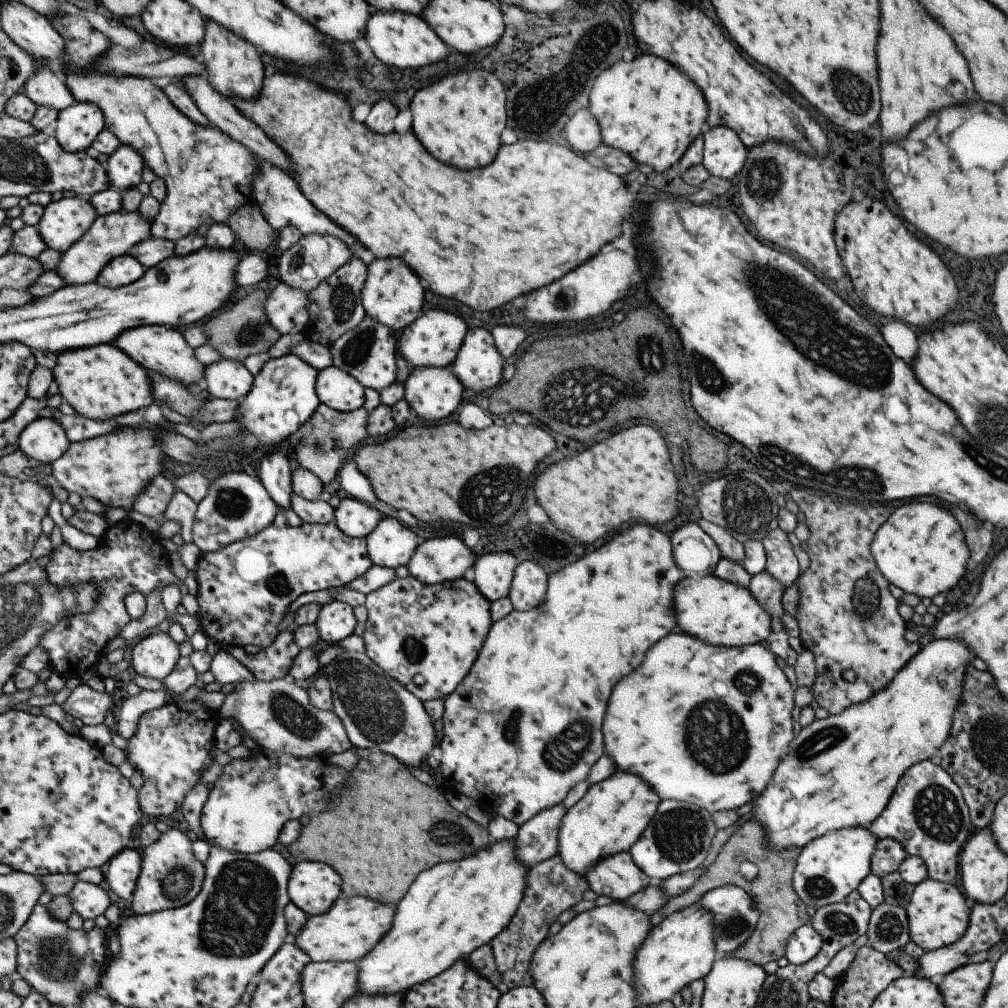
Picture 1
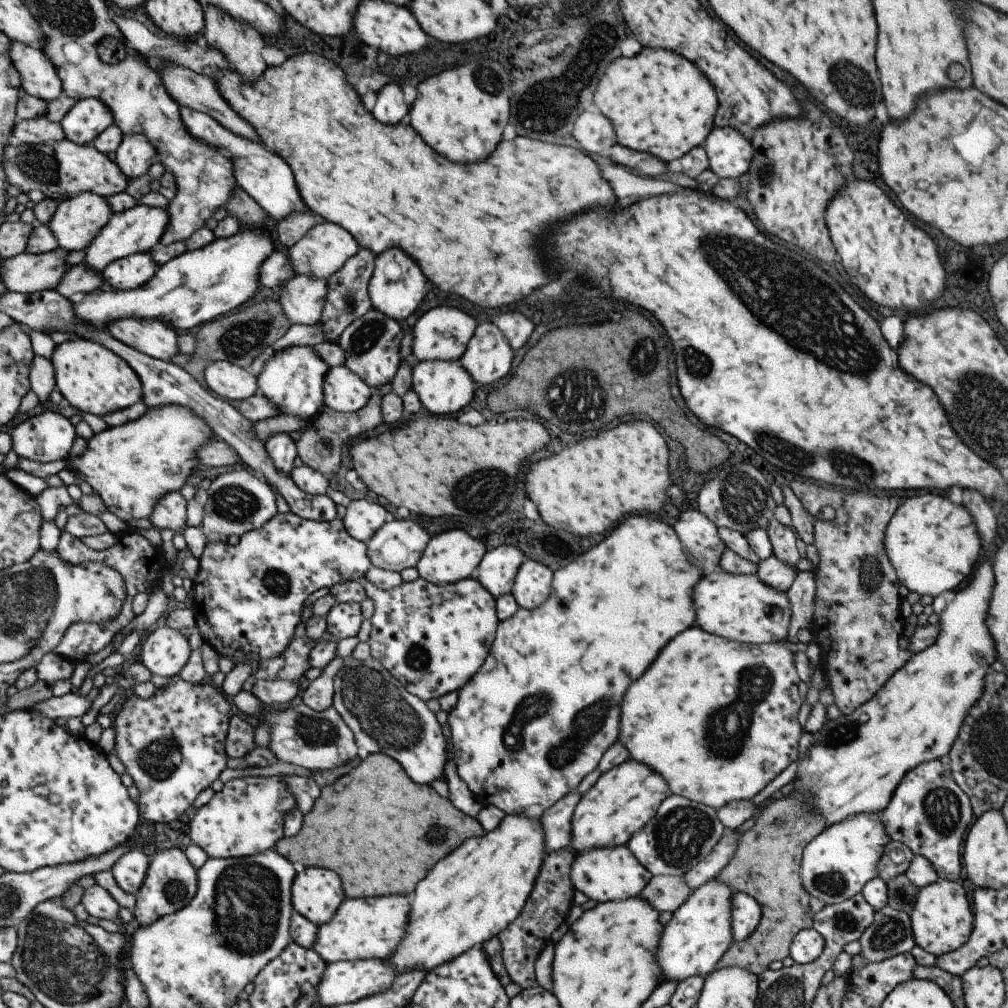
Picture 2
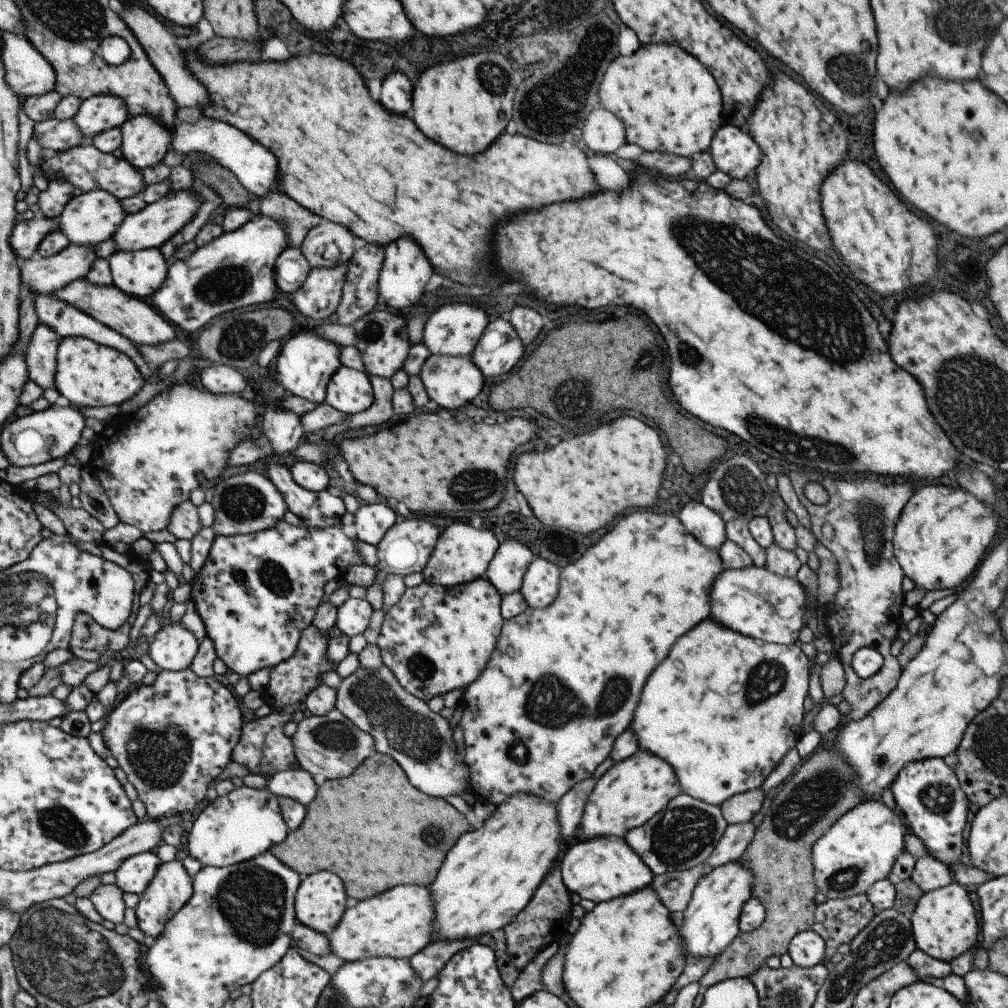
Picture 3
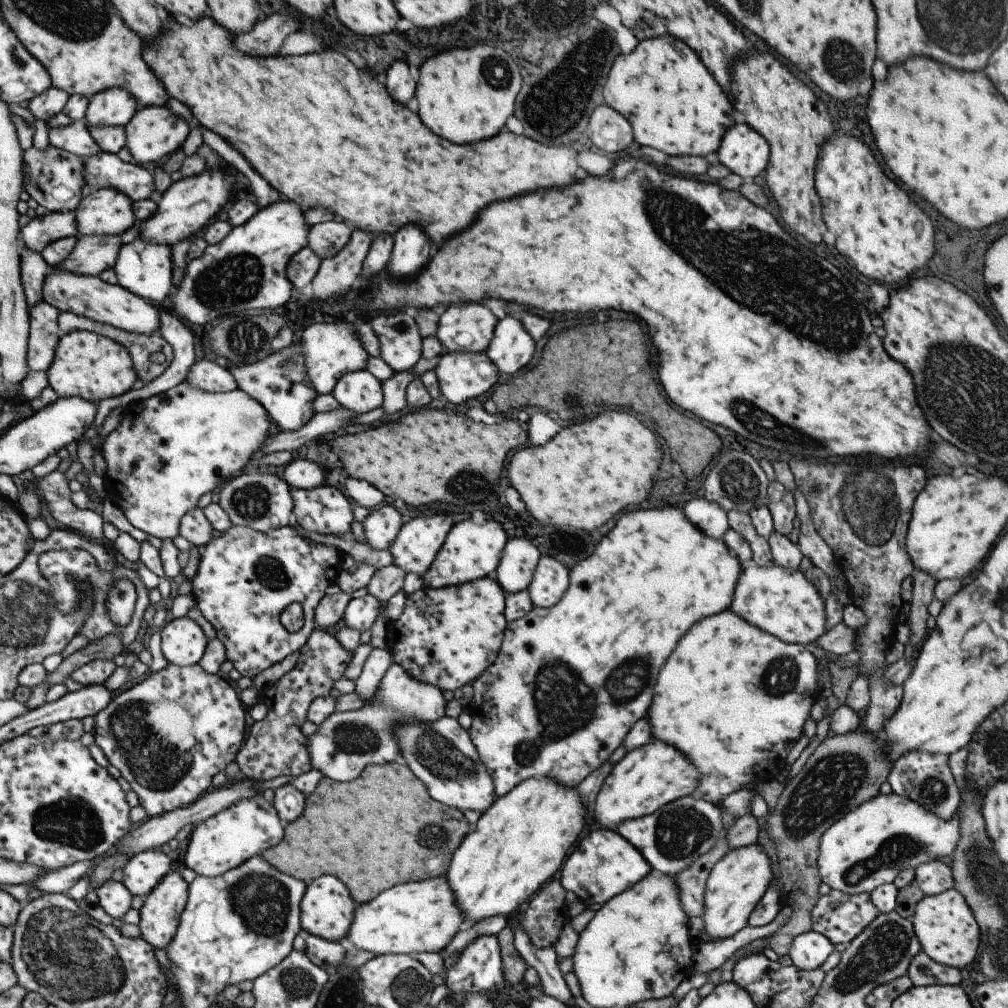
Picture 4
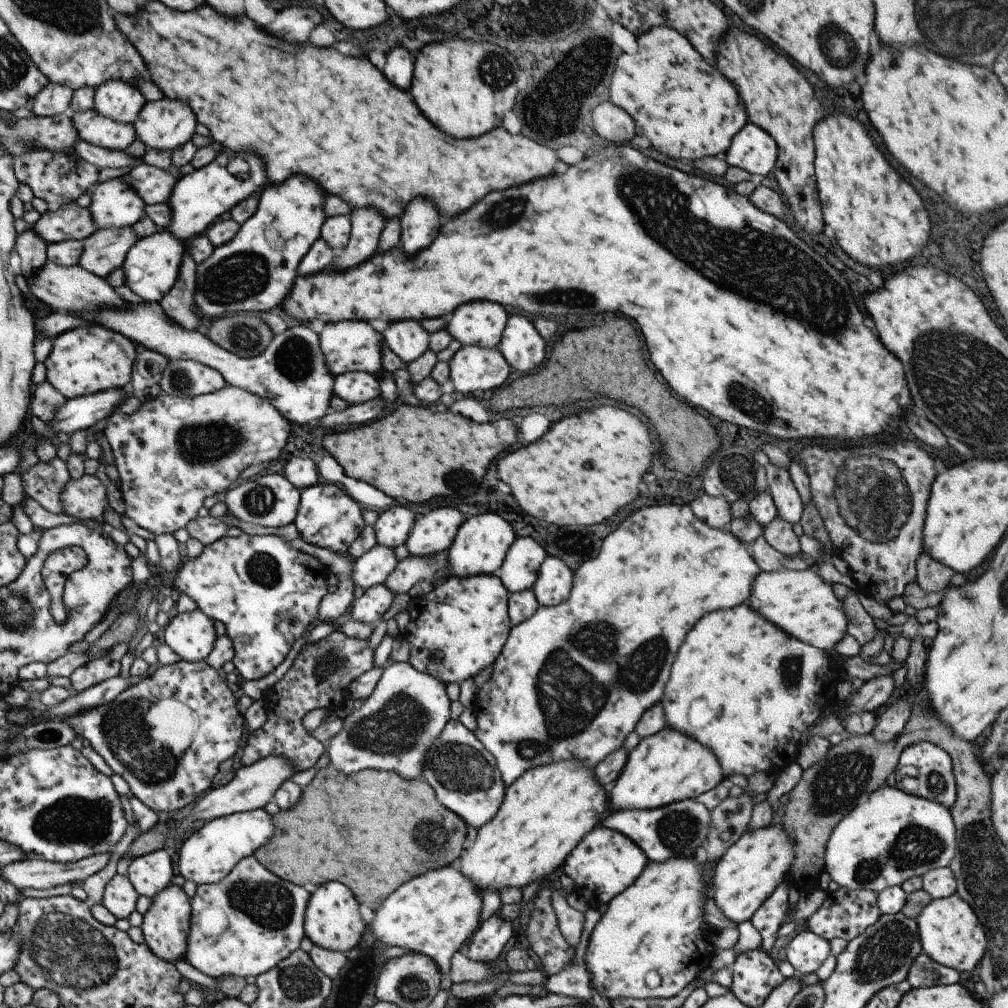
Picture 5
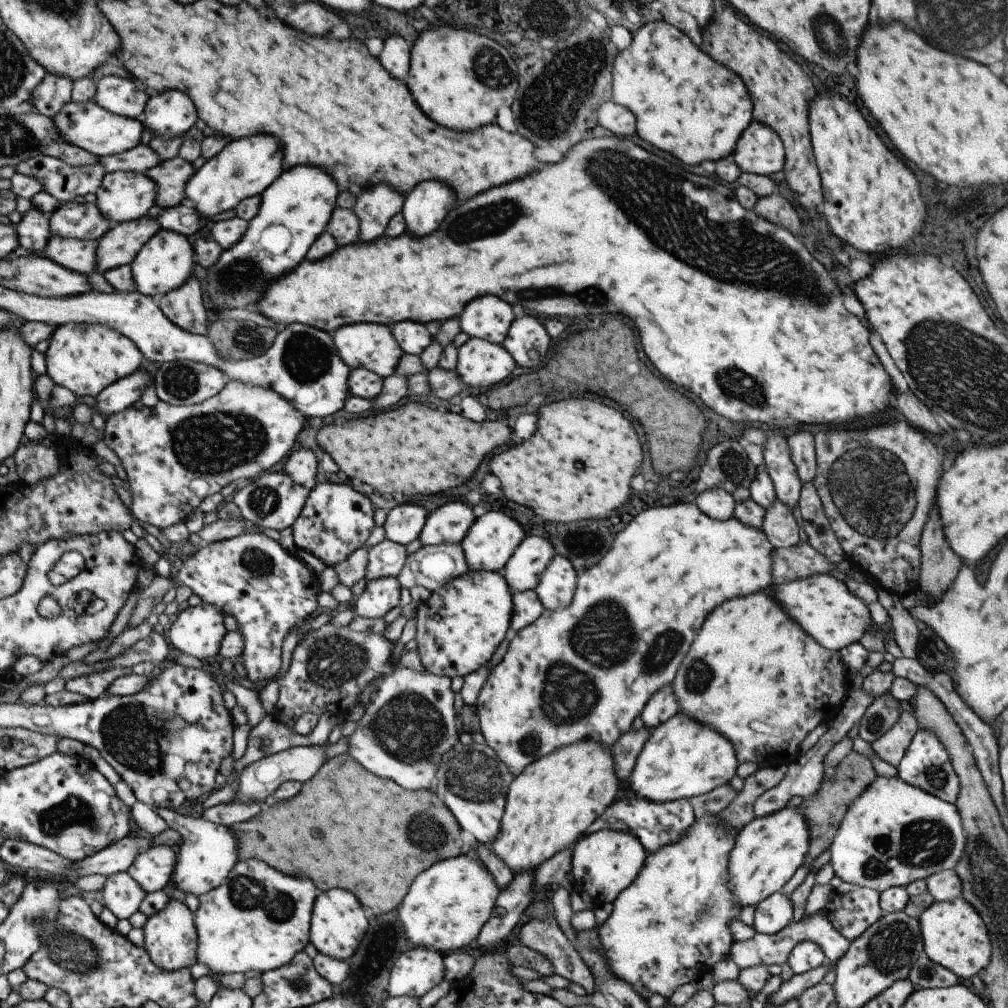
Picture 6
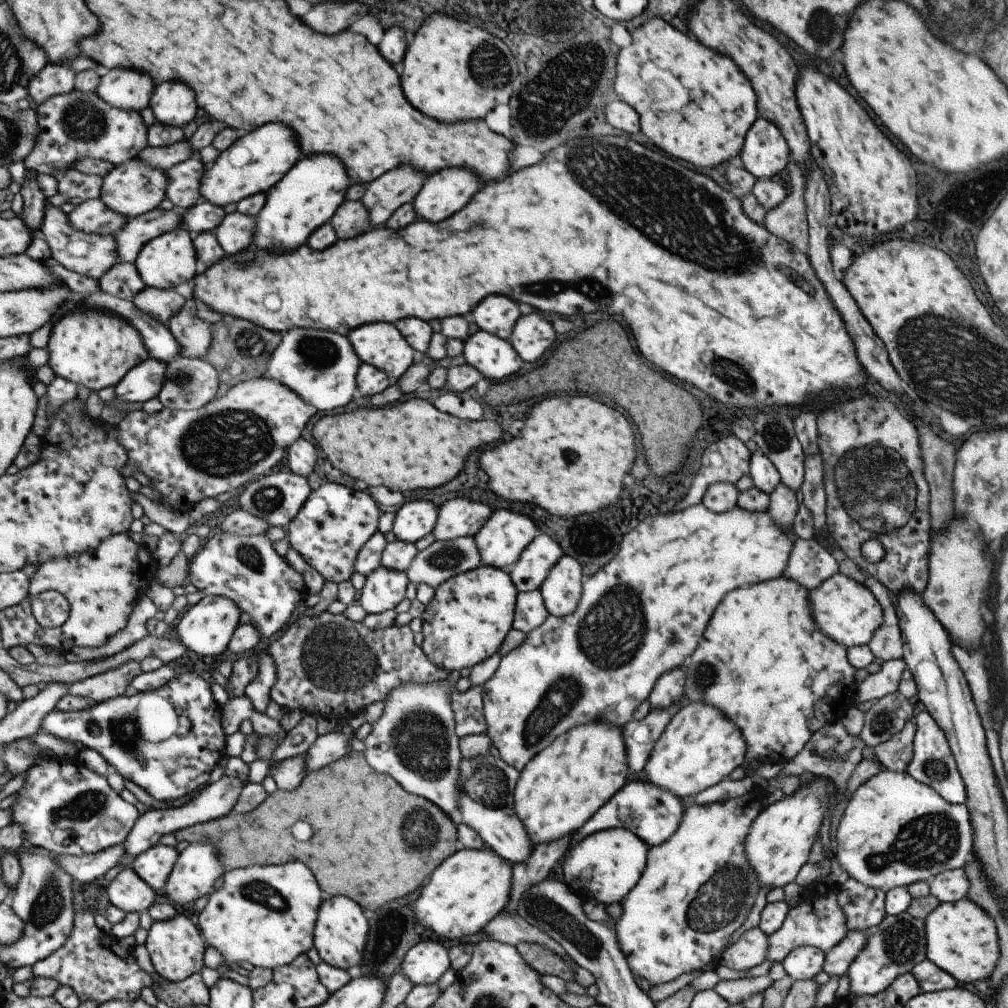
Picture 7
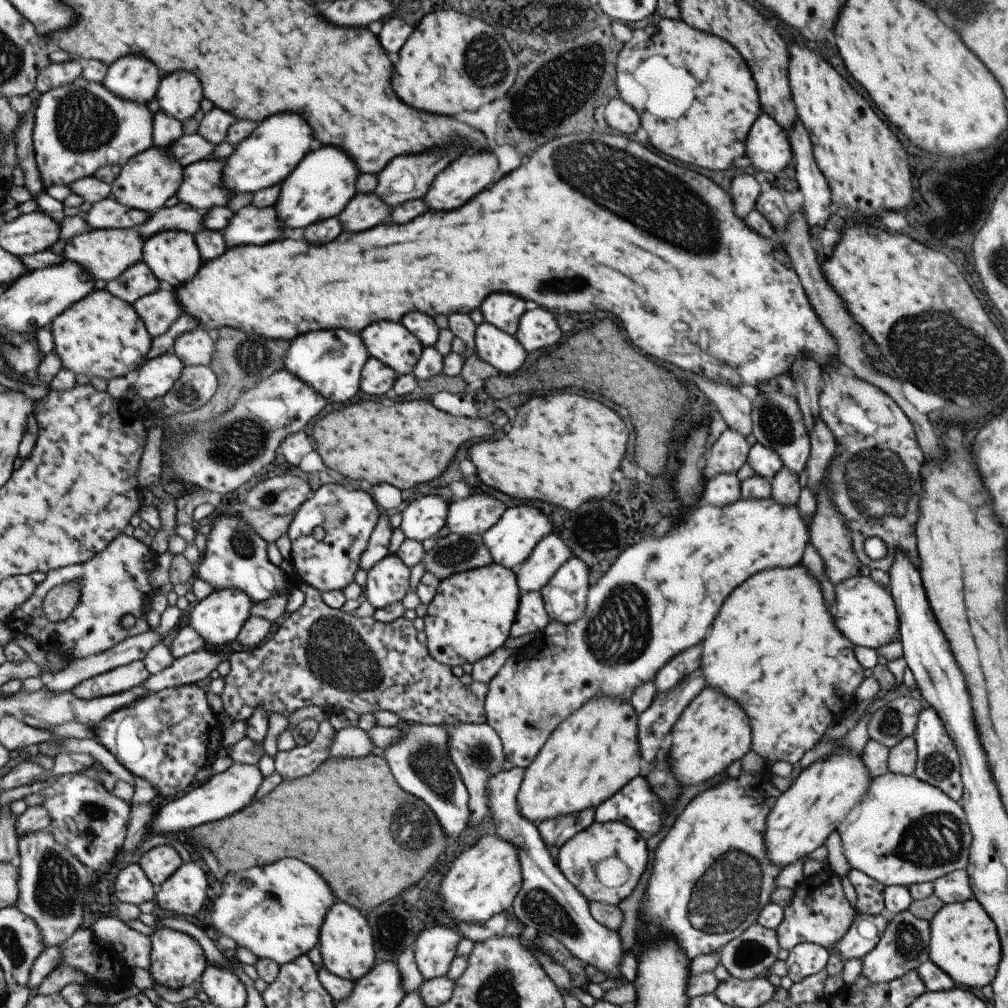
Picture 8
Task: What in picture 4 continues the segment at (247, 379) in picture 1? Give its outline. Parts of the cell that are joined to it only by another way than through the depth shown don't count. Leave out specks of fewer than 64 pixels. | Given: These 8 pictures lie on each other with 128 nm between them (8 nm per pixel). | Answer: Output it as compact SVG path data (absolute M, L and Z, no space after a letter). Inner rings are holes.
M197 360L189 366L185 380L191 388L204 392L223 393L237 389L237 382L221 361Z

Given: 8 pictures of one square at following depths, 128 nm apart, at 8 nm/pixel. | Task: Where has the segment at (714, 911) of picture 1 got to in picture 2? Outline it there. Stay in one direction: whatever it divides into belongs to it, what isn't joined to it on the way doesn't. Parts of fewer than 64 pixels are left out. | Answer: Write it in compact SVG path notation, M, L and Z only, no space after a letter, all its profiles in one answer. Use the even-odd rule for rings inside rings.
M733 891L730 900L732 942L747 938L761 918L759 903L748 894Z

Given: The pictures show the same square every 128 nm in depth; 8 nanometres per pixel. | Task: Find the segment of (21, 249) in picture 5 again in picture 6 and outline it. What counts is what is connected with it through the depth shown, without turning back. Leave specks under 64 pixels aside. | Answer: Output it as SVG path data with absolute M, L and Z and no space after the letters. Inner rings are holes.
M32 203L28 210L21 215L15 224L18 246L29 250L41 250L46 245L50 228L48 225L49 214L42 213Z

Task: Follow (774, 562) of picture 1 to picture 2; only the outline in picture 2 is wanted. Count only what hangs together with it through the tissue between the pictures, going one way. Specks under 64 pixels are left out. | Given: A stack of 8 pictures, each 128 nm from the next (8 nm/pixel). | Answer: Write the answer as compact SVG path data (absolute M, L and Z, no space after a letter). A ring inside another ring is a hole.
M771 518L766 526L766 535L772 548L772 554L777 557L777 560L783 561L795 569L800 556L796 547L797 537L794 530Z

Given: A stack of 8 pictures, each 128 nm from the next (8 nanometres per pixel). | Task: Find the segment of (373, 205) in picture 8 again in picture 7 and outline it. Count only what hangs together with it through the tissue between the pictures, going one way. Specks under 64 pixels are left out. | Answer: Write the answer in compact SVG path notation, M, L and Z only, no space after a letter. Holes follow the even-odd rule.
M344 200L329 219L337 238L353 238L371 228L367 209L360 200Z

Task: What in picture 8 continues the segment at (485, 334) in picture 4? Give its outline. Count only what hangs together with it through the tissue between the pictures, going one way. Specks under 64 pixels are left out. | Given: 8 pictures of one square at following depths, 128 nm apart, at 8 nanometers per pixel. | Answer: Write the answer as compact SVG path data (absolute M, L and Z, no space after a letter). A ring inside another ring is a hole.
M489 294L479 306L483 321L503 329L503 332L514 335L519 317L525 312L521 298L513 294Z

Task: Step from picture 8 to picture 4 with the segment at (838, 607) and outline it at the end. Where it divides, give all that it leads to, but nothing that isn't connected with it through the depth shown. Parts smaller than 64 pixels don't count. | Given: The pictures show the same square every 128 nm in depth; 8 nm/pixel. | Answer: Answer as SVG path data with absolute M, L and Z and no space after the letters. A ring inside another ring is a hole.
M749 566L739 573L730 604L733 611L749 624L761 628L779 640L809 644L826 631L824 600L801 570L778 566Z

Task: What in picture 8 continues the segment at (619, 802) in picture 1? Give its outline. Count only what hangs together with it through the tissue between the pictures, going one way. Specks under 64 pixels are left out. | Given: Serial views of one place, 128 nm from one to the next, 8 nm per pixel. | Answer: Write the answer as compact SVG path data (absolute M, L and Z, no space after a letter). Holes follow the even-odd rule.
M703 688L689 701L671 730L671 770L683 786L697 786L719 772L725 772L729 763L738 761L750 749L750 720L736 703L715 692L715 688Z

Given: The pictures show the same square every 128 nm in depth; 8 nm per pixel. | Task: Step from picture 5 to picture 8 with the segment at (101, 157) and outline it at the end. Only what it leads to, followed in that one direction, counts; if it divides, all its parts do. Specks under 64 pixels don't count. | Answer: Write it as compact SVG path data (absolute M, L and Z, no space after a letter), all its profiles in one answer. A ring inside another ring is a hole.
M193 133L181 135L174 143L170 144L169 150L179 161L179 164L186 167L188 164L201 159L212 158L214 147L208 140L205 140L205 137L199 133Z

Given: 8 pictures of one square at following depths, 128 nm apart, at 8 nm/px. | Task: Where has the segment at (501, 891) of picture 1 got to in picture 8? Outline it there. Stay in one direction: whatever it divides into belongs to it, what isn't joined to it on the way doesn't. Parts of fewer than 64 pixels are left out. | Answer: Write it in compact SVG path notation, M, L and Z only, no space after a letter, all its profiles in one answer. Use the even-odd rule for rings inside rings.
M605 695L591 697L549 735L525 768L516 794L523 818L537 824L548 818L595 808L639 774L637 714L629 702Z

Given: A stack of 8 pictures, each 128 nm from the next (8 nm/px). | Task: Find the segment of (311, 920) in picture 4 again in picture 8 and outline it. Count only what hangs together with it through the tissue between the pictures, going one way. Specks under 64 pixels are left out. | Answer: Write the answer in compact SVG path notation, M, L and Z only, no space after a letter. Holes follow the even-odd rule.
M343 901L334 902L319 929L318 944L323 968L340 979L355 982L365 976L374 965L374 938L365 918L356 908Z

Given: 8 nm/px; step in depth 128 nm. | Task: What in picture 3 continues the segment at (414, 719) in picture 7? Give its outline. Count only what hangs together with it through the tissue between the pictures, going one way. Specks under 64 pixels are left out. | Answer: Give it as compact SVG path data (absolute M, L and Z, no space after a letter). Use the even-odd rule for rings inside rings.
M333 708L321 716L298 716L297 729L291 736L294 757L299 768L312 776L337 779L349 776L365 760L376 752L373 737L357 728L342 712Z

